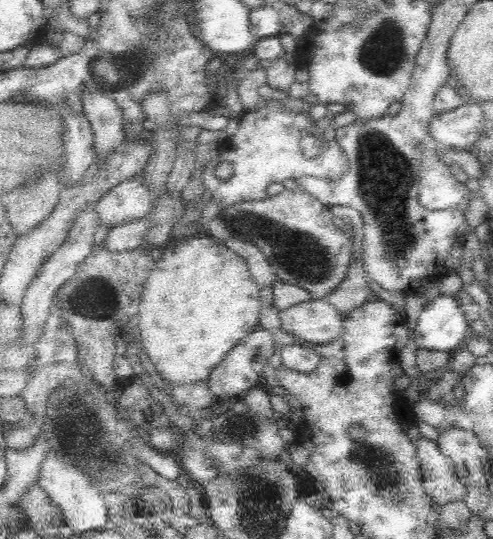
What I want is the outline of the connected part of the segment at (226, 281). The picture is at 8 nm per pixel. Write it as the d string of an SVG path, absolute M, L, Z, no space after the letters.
M204 232L197 237L183 237L175 248L165 248L162 254L140 294L136 316L142 348L167 384L179 386L203 382L224 356L258 327L261 289L251 277L245 260L226 248L223 241Z

